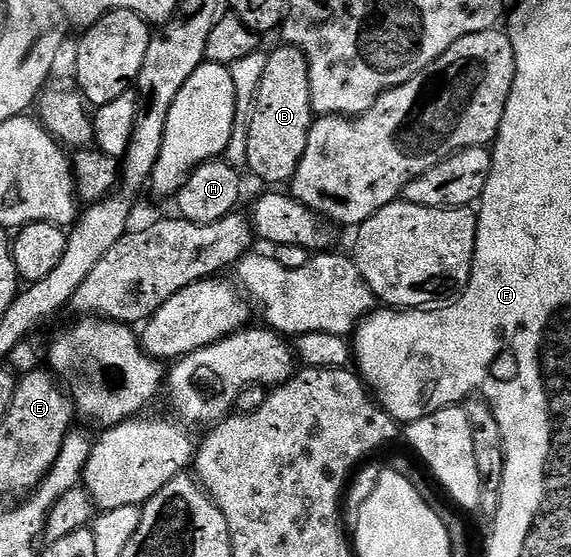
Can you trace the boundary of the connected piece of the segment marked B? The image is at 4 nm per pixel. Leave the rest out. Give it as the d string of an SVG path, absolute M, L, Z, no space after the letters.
M292 45L281 46L268 53L266 72L262 74L262 83L258 83L252 108L246 151L242 154L243 160L248 160L249 171L268 187L291 182L298 163L302 163L302 155L306 155L306 139L310 139L314 124L308 60Z

